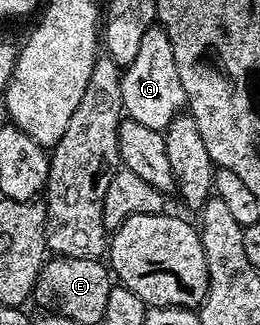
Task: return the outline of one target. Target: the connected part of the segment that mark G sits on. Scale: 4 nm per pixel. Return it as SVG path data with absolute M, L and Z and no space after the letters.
M158 24L145 32L137 57L122 71L119 83L124 115L137 120L137 124L145 124L145 128L166 131L168 124L179 117L187 105L181 76L177 76L177 60L173 60L173 44L169 44L169 36Z

